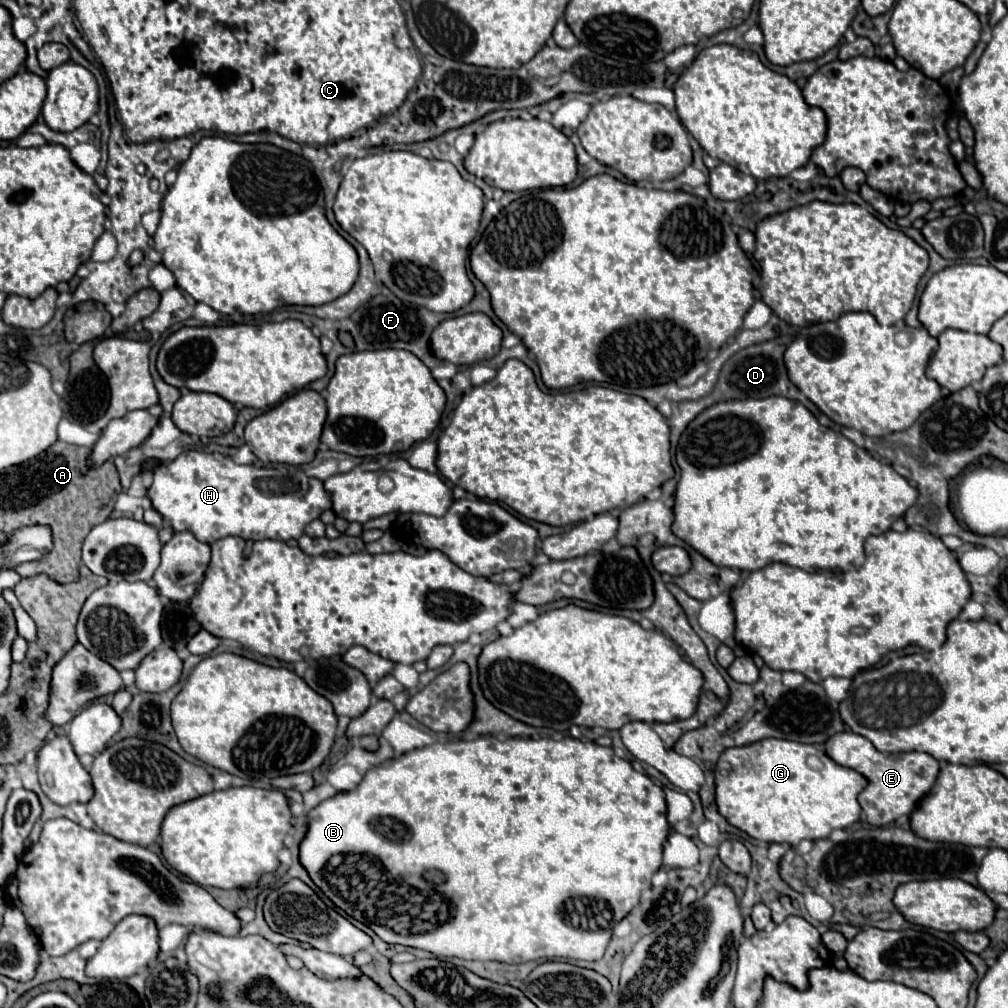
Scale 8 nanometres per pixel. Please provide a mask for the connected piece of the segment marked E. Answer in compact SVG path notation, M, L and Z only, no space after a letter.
M850 730L832 736L832 740L828 740L828 744L824 744L824 746L826 746L828 756L834 762L838 762L846 768L852 768L868 778L870 784L860 792L858 800L866 814L866 820L872 826L886 826L886 824L898 820L900 816L910 816L912 810L918 806L918 802L930 792L930 788L934 786L936 776L940 772L938 760L926 752L884 754L884 752L878 752L868 738L854 734Z

